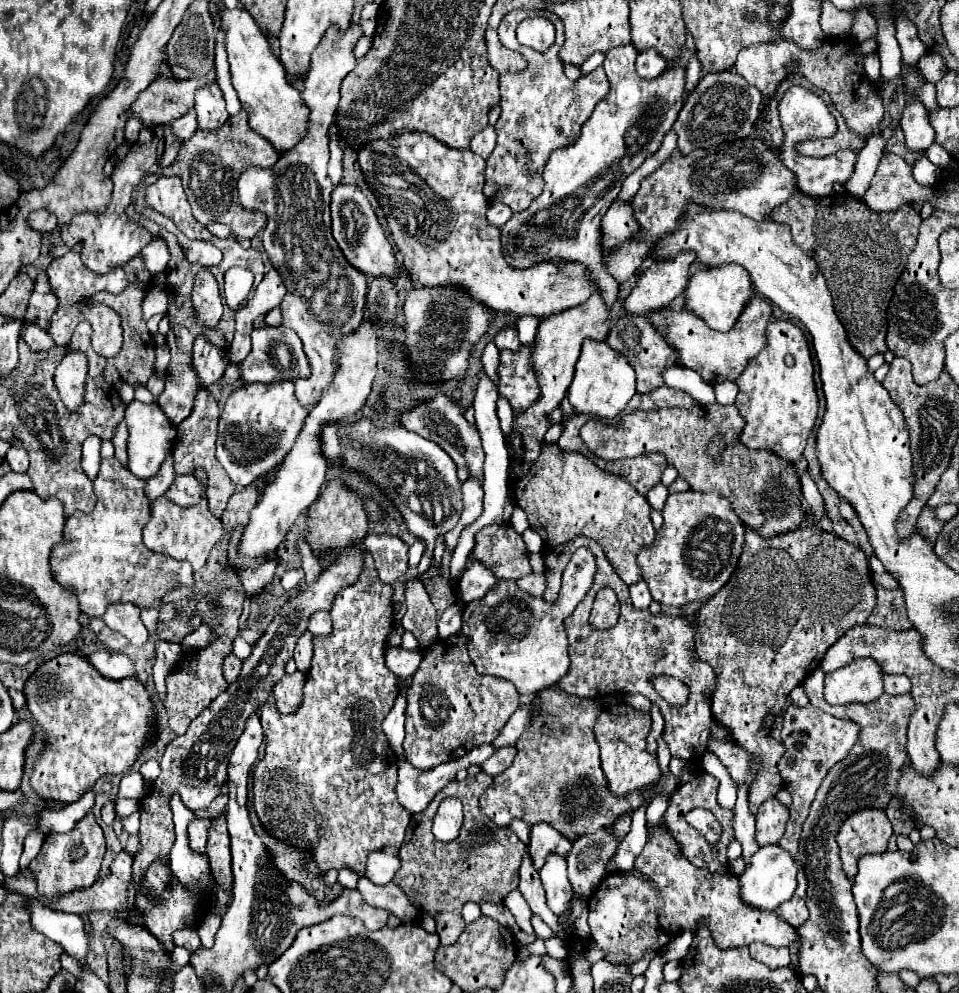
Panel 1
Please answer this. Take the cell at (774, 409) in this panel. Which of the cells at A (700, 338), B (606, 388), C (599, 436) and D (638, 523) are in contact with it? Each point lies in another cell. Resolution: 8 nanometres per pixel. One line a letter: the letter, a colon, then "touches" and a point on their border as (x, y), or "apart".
A: touches (758, 353)
B: apart
C: touches (757, 448)
D: apart

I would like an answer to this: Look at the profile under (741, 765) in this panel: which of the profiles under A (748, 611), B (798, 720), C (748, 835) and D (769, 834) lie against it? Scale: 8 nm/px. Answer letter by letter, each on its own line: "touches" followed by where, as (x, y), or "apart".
A: touches (745, 749)
B: apart
C: touches (743, 781)
D: apart

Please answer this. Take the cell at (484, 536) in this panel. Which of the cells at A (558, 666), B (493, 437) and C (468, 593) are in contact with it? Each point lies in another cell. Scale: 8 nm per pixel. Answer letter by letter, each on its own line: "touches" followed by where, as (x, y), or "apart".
A: touches (507, 579)
B: touches (476, 533)
C: touches (483, 565)

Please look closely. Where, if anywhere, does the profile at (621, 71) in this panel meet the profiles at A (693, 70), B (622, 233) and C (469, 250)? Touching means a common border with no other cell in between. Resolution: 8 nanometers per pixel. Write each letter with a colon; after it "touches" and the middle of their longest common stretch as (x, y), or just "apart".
A: touches (685, 84)
B: touches (601, 226)
C: touches (545, 260)

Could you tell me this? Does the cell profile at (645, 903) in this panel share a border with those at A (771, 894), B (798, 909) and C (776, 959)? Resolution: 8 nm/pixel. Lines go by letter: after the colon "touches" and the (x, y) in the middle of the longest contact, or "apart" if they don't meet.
A: touches (747, 905)
B: touches (784, 920)
C: touches (768, 944)

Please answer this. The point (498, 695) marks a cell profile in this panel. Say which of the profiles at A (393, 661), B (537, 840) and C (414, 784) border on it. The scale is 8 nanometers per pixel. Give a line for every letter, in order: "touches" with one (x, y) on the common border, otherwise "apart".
A: touches (419, 664)
B: apart
C: touches (443, 762)

